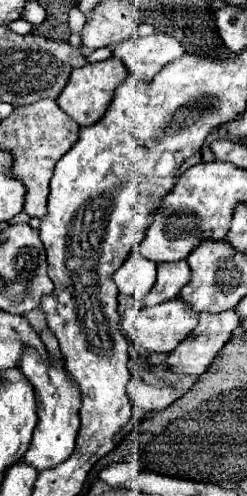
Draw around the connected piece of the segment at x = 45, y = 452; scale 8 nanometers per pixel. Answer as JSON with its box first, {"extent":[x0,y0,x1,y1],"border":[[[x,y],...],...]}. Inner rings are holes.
{"extent":[20,346,82,470],"border":[[[28,346],[22,352],[20,370],[30,380],[36,392],[36,406],[38,406],[38,424],[34,428],[34,438],[24,454],[26,464],[32,464],[36,470],[54,468],[60,462],[64,462],[76,446],[76,434],[80,428],[80,406],[82,406],[82,392],[80,386],[76,386],[76,380],[68,376],[68,370],[64,370],[64,358],[54,358],[48,354],[42,358],[42,354]]]}

